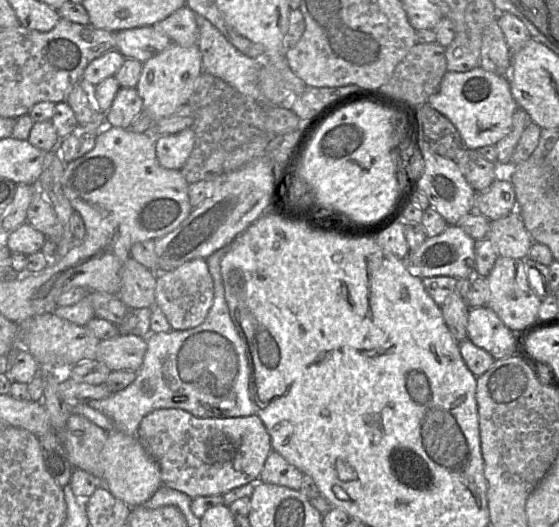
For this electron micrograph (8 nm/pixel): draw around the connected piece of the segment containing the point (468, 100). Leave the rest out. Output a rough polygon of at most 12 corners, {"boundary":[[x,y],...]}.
{"boundary":[[447,71],[427,103],[464,148],[495,145],[518,108],[508,79]]}

